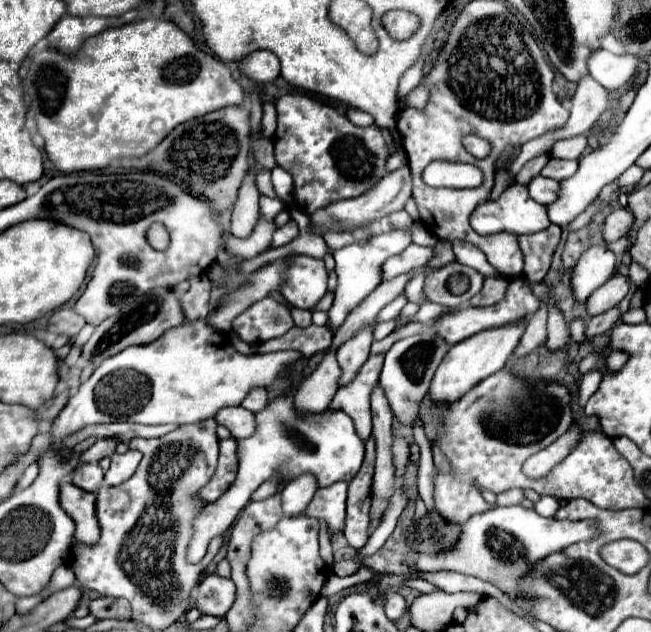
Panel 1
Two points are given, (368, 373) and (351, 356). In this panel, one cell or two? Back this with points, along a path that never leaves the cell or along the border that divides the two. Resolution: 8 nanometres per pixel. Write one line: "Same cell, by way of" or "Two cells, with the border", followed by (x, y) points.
Two cells, with the border (339, 386), (347, 385), (352, 381), (358, 369), (364, 365), (371, 355)

